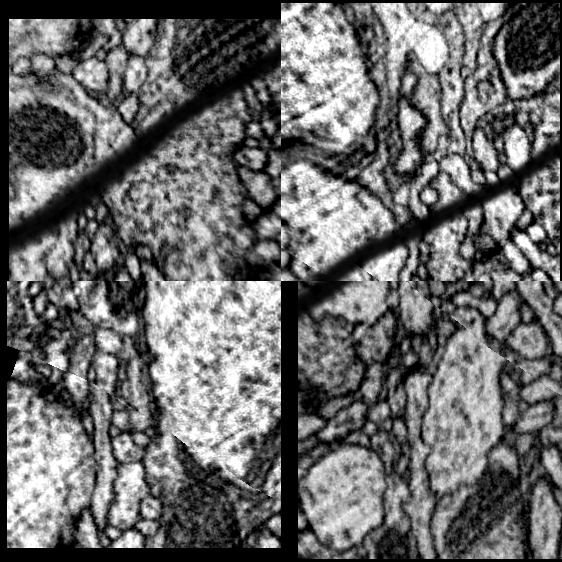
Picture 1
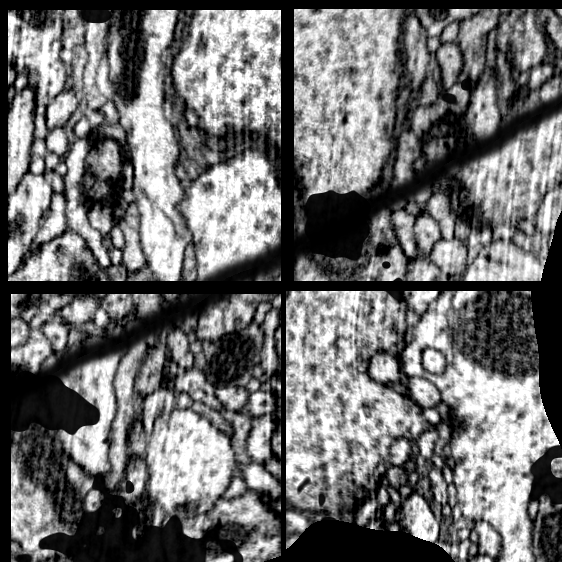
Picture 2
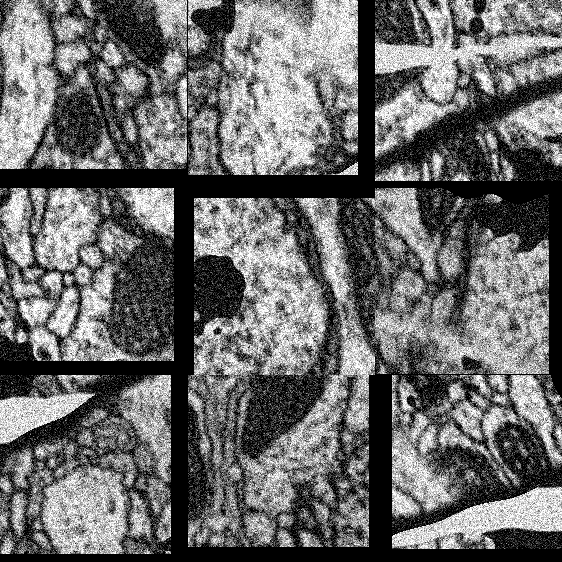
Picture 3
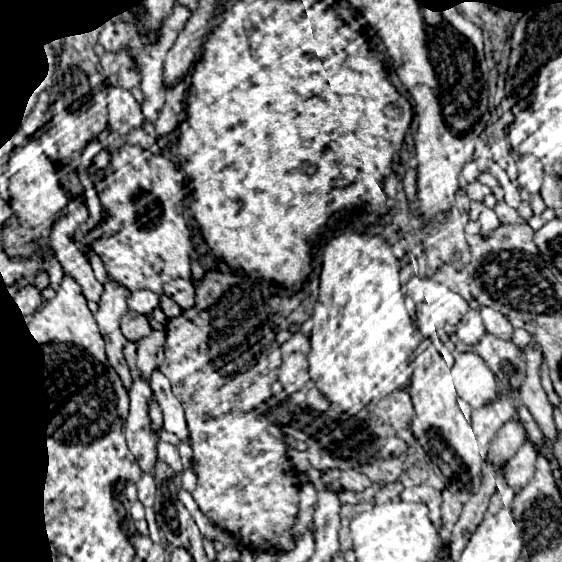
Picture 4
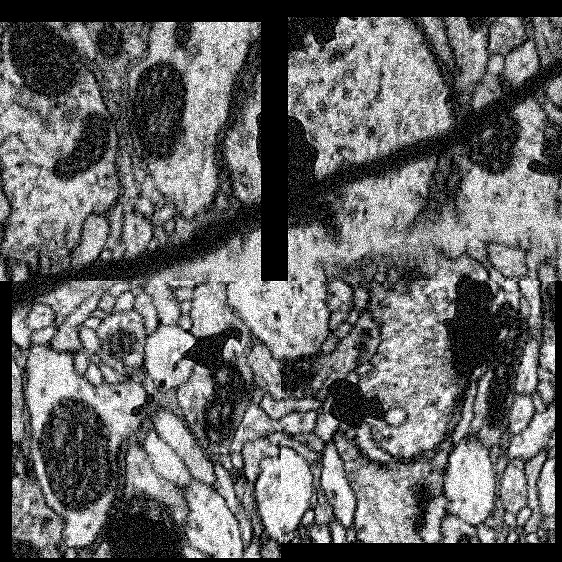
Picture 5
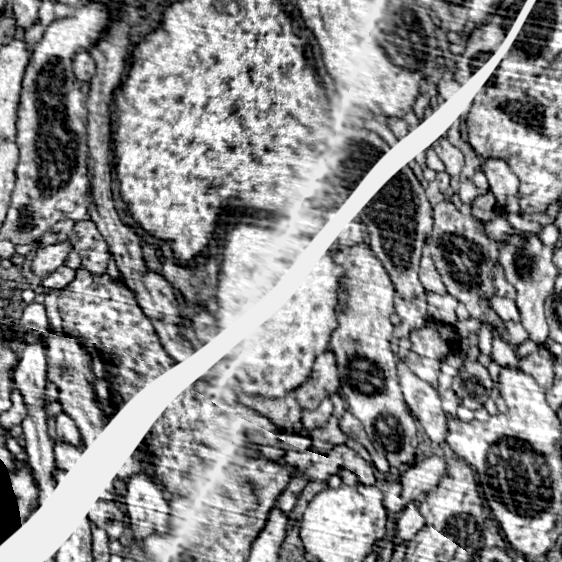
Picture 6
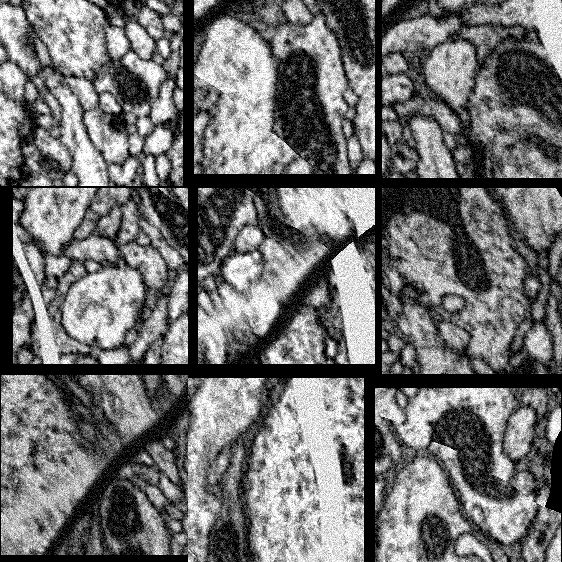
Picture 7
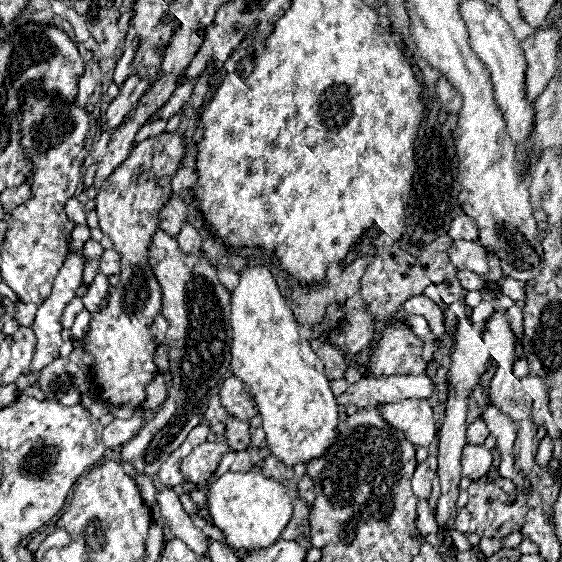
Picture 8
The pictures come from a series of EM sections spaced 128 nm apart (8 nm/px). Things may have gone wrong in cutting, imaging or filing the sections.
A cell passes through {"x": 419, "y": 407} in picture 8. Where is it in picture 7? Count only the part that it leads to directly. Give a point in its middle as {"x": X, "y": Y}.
{"x": 450, "y": 71}

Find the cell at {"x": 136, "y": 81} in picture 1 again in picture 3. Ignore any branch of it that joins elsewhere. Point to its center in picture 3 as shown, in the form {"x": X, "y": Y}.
{"x": 440, "y": 80}

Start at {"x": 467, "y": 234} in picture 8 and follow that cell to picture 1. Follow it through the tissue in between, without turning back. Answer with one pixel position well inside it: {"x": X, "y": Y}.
{"x": 117, "y": 61}

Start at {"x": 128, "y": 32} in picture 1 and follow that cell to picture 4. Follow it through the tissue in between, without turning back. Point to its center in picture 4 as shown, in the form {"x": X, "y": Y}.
{"x": 151, "y": 351}

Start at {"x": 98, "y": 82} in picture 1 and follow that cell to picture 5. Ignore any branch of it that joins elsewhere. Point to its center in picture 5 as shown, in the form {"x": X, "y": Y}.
{"x": 510, "y": 263}

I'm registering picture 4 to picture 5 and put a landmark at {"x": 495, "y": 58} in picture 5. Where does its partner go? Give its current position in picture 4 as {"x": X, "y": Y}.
{"x": 139, "y": 79}

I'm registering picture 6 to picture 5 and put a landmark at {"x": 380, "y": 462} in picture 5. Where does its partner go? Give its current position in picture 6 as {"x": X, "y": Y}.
{"x": 226, "y": 506}

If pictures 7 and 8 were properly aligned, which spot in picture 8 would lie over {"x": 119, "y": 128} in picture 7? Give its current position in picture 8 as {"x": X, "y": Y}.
{"x": 0, "y": 348}

